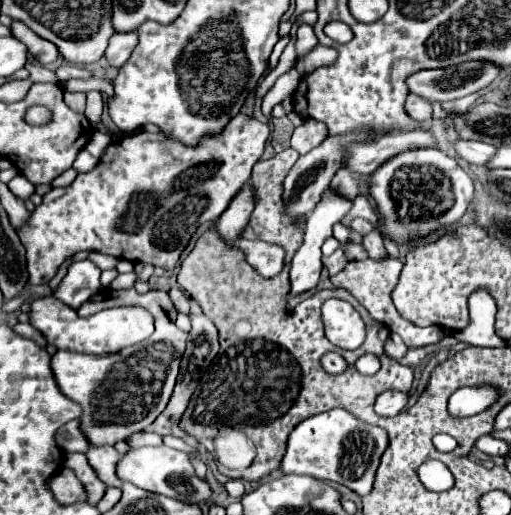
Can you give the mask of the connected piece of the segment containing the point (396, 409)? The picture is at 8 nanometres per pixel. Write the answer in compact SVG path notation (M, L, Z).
M385 391L377 397L374 410L381 417L395 417L397 413L401 413L401 409L407 403L407 393L399 393L399 391Z

